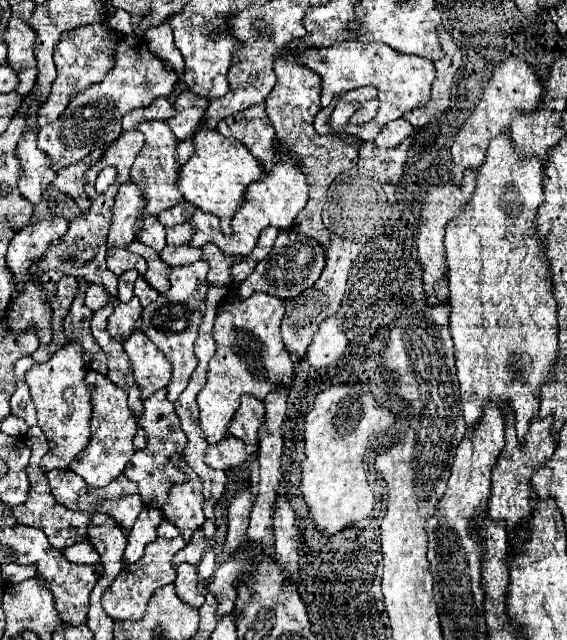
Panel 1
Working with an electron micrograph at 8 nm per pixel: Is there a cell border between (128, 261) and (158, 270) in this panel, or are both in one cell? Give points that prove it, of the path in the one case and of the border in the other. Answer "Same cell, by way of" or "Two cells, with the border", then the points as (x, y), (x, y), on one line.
Two cells, with the border (128, 249), (131, 252), (134, 252), (135, 254), (142, 256), (142, 259), (146, 260), (148, 268), (146, 269), (144, 275)

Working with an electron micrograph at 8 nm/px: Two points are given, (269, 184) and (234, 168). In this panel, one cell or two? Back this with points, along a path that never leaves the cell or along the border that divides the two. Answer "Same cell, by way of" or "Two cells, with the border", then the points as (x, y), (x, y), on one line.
Two cells, with the border (231, 227), (231, 220), (235, 212), (243, 205), (246, 187), (260, 180), (264, 169)

